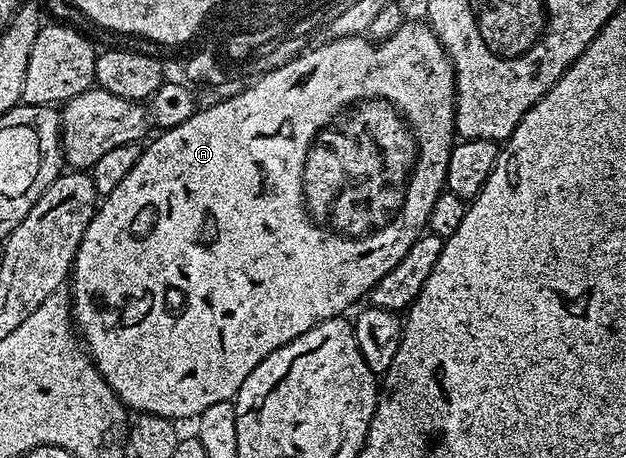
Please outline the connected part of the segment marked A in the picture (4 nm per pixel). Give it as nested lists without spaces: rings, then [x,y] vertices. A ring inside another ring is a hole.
[[[420,20],[405,21],[404,25],[398,28],[398,32],[394,32],[388,38],[377,42],[364,36],[333,37],[329,41],[322,43],[321,46],[313,45],[297,54],[295,58],[289,58],[288,61],[277,64],[274,69],[267,70],[266,73],[259,75],[253,81],[256,82],[253,86],[251,84],[245,85],[244,90],[238,92],[238,96],[230,96],[213,106],[197,109],[189,119],[183,120],[176,127],[170,127],[157,133],[157,138],[154,139],[155,137],[153,137],[147,143],[149,146],[145,145],[141,149],[138,164],[134,164],[134,168],[130,168],[126,180],[122,180],[122,184],[118,184],[118,188],[114,188],[114,192],[110,192],[99,203],[96,214],[90,220],[90,224],[82,236],[82,244],[78,248],[76,258],[72,261],[70,305],[75,329],[78,331],[88,354],[92,357],[92,363],[95,364],[97,372],[106,380],[106,384],[110,384],[110,388],[120,397],[120,401],[129,411],[136,414],[153,414],[173,420],[179,420],[179,418],[195,420],[202,412],[206,412],[206,408],[210,408],[210,404],[232,402],[237,392],[242,388],[246,376],[250,376],[250,372],[254,372],[254,368],[258,368],[258,364],[262,364],[262,360],[266,360],[266,356],[270,356],[270,352],[274,352],[278,348],[290,344],[290,340],[310,332],[310,328],[314,328],[319,322],[341,317],[345,312],[348,312],[344,310],[350,309],[359,298],[367,299],[372,293],[374,284],[378,284],[378,280],[382,280],[382,276],[386,276],[386,272],[390,272],[390,268],[394,268],[394,264],[398,264],[398,260],[402,260],[402,256],[406,256],[406,252],[410,252],[413,244],[419,240],[421,234],[425,233],[428,217],[431,216],[433,208],[436,207],[438,196],[445,193],[448,180],[448,161],[452,155],[454,139],[457,137],[456,73],[452,71],[452,59],[444,53],[444,46],[438,40],[438,36],[431,26]]]

